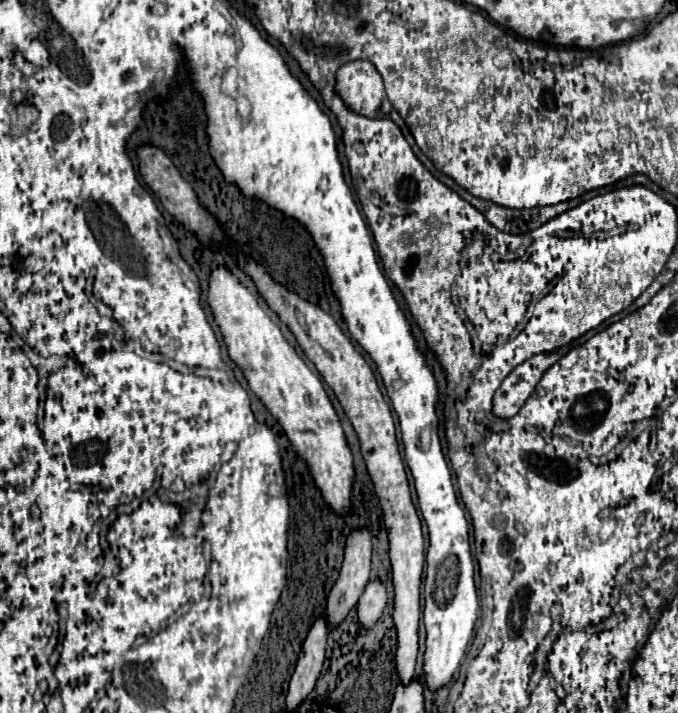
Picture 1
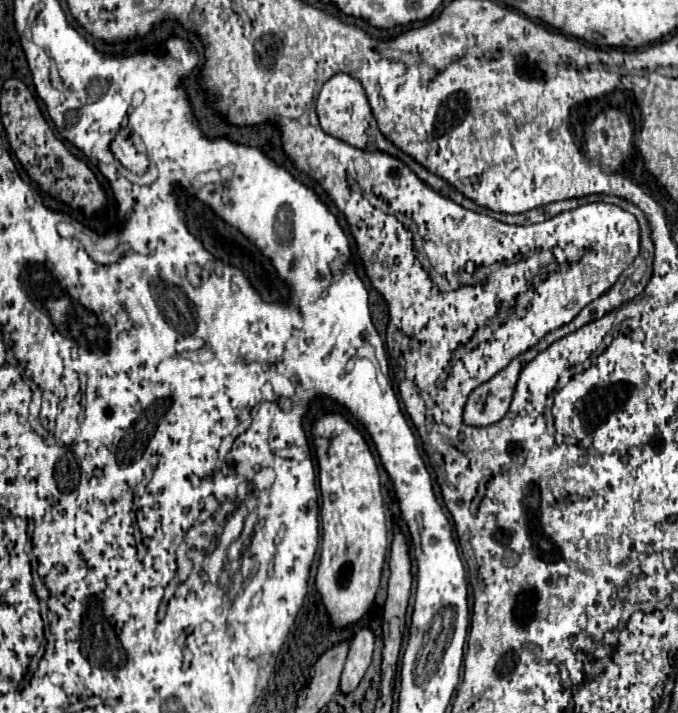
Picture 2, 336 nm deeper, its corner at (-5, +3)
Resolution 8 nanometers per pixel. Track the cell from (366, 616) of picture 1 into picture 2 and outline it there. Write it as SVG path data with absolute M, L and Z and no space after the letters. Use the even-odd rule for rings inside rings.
M363 626L349 648L349 656L347 656L347 664L341 676L341 690L343 692L351 692L363 678L367 666L371 664L371 656L373 656L373 630L369 626Z

